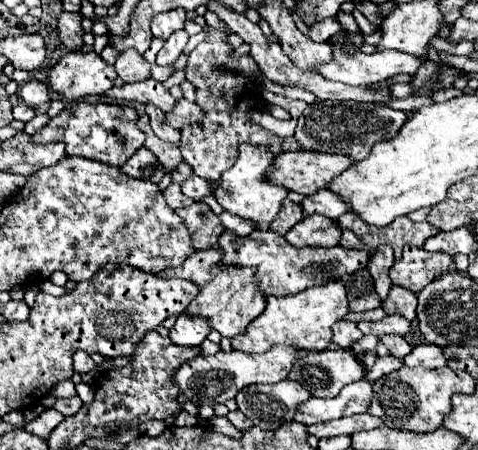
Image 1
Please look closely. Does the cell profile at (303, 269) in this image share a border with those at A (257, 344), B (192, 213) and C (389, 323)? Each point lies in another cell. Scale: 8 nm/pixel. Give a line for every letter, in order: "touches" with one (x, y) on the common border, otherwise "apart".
A: touches (303, 289)
B: touches (218, 236)
C: apart

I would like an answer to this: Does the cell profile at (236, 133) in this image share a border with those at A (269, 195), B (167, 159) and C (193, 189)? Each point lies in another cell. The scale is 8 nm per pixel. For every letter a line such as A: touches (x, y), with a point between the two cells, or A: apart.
A: touches (238, 154)
B: touches (180, 153)
C: touches (202, 177)

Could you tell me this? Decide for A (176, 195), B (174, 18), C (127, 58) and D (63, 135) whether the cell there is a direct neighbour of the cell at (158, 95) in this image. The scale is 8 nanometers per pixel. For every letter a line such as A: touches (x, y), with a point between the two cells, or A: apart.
A: apart
B: apart
C: touches (138, 81)
D: touches (123, 103)

